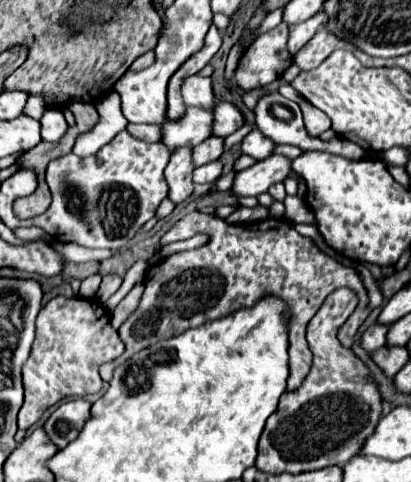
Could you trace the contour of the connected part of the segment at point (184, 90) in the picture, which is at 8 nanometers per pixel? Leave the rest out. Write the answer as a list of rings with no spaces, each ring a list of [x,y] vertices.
[[[201,75],[187,77],[181,85],[181,97],[187,107],[203,107],[203,109],[215,107],[209,77],[201,77]]]

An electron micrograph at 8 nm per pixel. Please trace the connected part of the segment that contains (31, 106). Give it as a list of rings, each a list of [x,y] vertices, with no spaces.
[[[29,97],[29,99],[27,99],[27,105],[23,107],[23,115],[39,119],[43,113],[45,113],[45,103],[43,103],[43,99],[41,99],[41,97]]]

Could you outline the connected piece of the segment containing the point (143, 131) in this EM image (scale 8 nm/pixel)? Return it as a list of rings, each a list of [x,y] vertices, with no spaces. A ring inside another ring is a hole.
[[[129,123],[125,131],[129,131],[137,139],[143,139],[145,143],[155,143],[161,139],[161,127],[159,125],[133,125],[133,123]]]

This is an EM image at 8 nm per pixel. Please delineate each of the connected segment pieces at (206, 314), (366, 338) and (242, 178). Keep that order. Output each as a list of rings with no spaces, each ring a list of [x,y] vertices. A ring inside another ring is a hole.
[[[193,211],[181,217],[159,241],[159,245],[167,245],[171,241],[189,239],[197,233],[209,235],[209,243],[193,249],[183,251],[167,259],[167,263],[157,263],[151,267],[145,279],[145,293],[137,311],[119,327],[119,337],[125,343],[125,353],[115,361],[101,365],[101,379],[111,381],[113,369],[127,359],[131,359],[137,351],[155,345],[163,339],[171,339],[181,335],[191,327],[205,325],[209,321],[227,317],[239,309],[253,307],[263,297],[277,297],[287,303],[289,311],[289,377],[287,377],[287,391],[295,391],[305,375],[311,369],[311,349],[305,339],[305,329],[309,319],[317,313],[321,303],[329,293],[339,287],[349,287],[359,297],[359,309],[343,323],[339,329],[339,341],[343,347],[353,343],[353,337],[359,325],[369,315],[367,311],[367,289],[361,285],[361,277],[355,269],[341,265],[337,259],[329,257],[325,251],[317,247],[311,237],[299,235],[291,221],[287,219],[263,219],[247,225],[231,225],[225,219]],[[189,269],[209,269],[211,275],[181,275]]]
[[[371,325],[363,335],[361,335],[361,347],[367,353],[375,353],[375,349],[385,345],[385,333],[387,325]]]
[[[271,155],[253,167],[235,173],[231,193],[239,197],[257,197],[265,193],[273,183],[283,181],[291,171],[291,159],[283,155]]]

